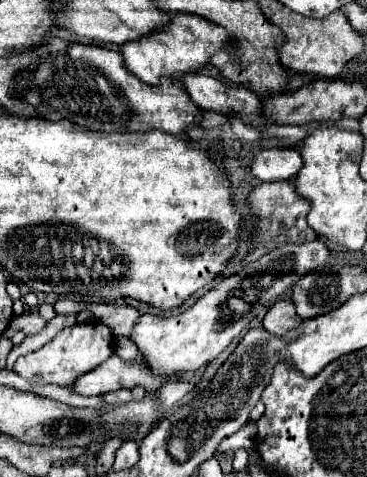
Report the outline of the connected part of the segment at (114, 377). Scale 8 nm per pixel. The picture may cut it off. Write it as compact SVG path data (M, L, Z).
M111 355L99 367L77 377L71 389L77 395L93 397L93 395L103 395L107 391L113 391L117 387L133 389L135 385L143 385L147 393L155 393L163 383L165 379L155 377L141 357L135 363L125 363L117 355Z

